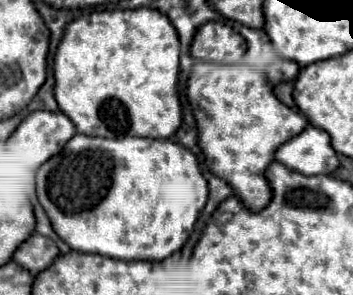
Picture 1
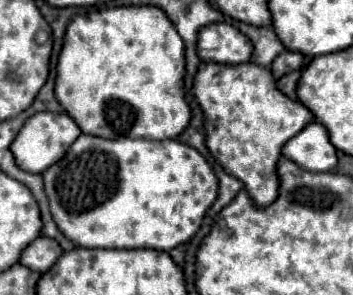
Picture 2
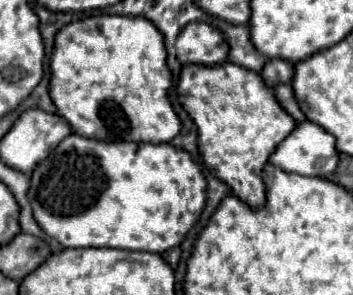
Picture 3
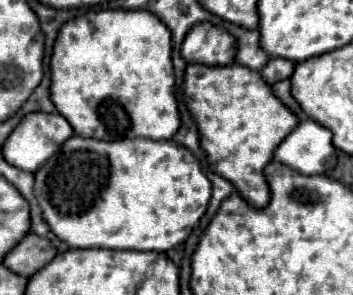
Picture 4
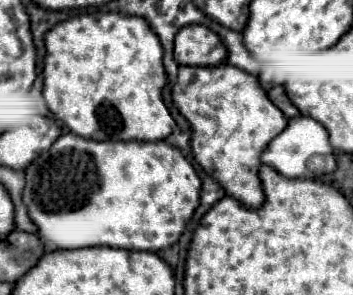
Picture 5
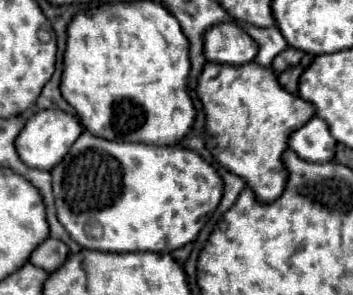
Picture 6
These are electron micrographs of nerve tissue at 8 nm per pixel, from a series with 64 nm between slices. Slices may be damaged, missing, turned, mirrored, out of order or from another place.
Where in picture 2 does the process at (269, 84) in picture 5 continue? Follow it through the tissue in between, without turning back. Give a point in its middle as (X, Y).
(288, 62)

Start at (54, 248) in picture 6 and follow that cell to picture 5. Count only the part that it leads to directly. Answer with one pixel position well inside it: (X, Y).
(9, 260)

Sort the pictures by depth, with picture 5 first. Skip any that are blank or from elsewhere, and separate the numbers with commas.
5, 3, 4, 1, 2, 6

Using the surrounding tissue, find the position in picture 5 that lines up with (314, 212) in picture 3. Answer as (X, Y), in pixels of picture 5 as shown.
(315, 213)

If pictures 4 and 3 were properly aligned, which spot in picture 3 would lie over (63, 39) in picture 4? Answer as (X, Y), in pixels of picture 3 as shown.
(66, 41)

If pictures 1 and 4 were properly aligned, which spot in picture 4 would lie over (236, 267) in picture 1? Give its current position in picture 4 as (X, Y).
(240, 264)

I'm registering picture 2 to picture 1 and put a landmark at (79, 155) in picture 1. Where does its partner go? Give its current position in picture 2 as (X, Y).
(81, 157)

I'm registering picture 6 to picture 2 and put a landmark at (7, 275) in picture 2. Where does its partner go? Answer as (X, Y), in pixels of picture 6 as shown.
(11, 275)

